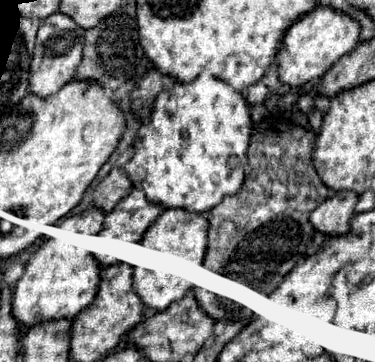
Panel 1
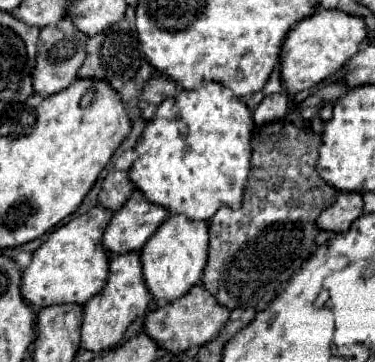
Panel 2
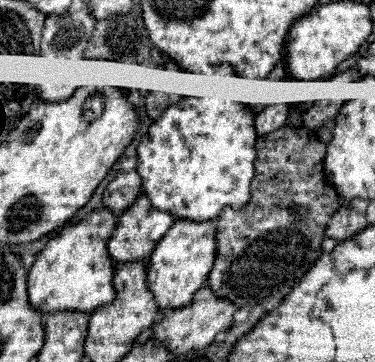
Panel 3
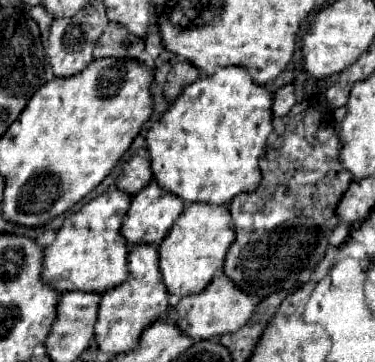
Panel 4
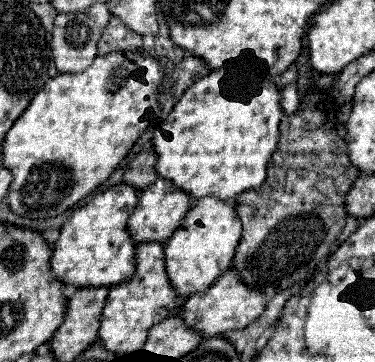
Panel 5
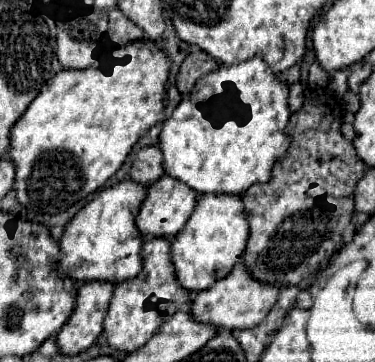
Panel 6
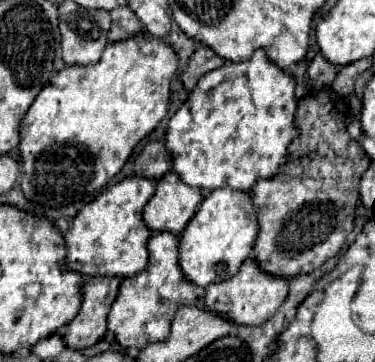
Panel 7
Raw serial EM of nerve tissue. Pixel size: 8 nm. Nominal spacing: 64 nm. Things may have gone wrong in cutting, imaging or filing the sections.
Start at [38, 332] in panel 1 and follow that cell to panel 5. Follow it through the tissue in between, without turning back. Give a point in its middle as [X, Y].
[85, 310]

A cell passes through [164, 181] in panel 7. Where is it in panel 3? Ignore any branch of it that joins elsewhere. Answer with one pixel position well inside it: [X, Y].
[139, 229]

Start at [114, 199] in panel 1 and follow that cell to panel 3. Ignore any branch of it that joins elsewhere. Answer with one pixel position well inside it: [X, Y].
[126, 189]

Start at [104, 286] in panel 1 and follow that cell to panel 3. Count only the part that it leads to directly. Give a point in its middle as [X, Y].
[113, 329]

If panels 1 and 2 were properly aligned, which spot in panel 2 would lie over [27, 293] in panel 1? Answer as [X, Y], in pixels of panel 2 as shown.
[31, 283]

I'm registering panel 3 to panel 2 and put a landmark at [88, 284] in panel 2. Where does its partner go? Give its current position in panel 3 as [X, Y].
[87, 296]

